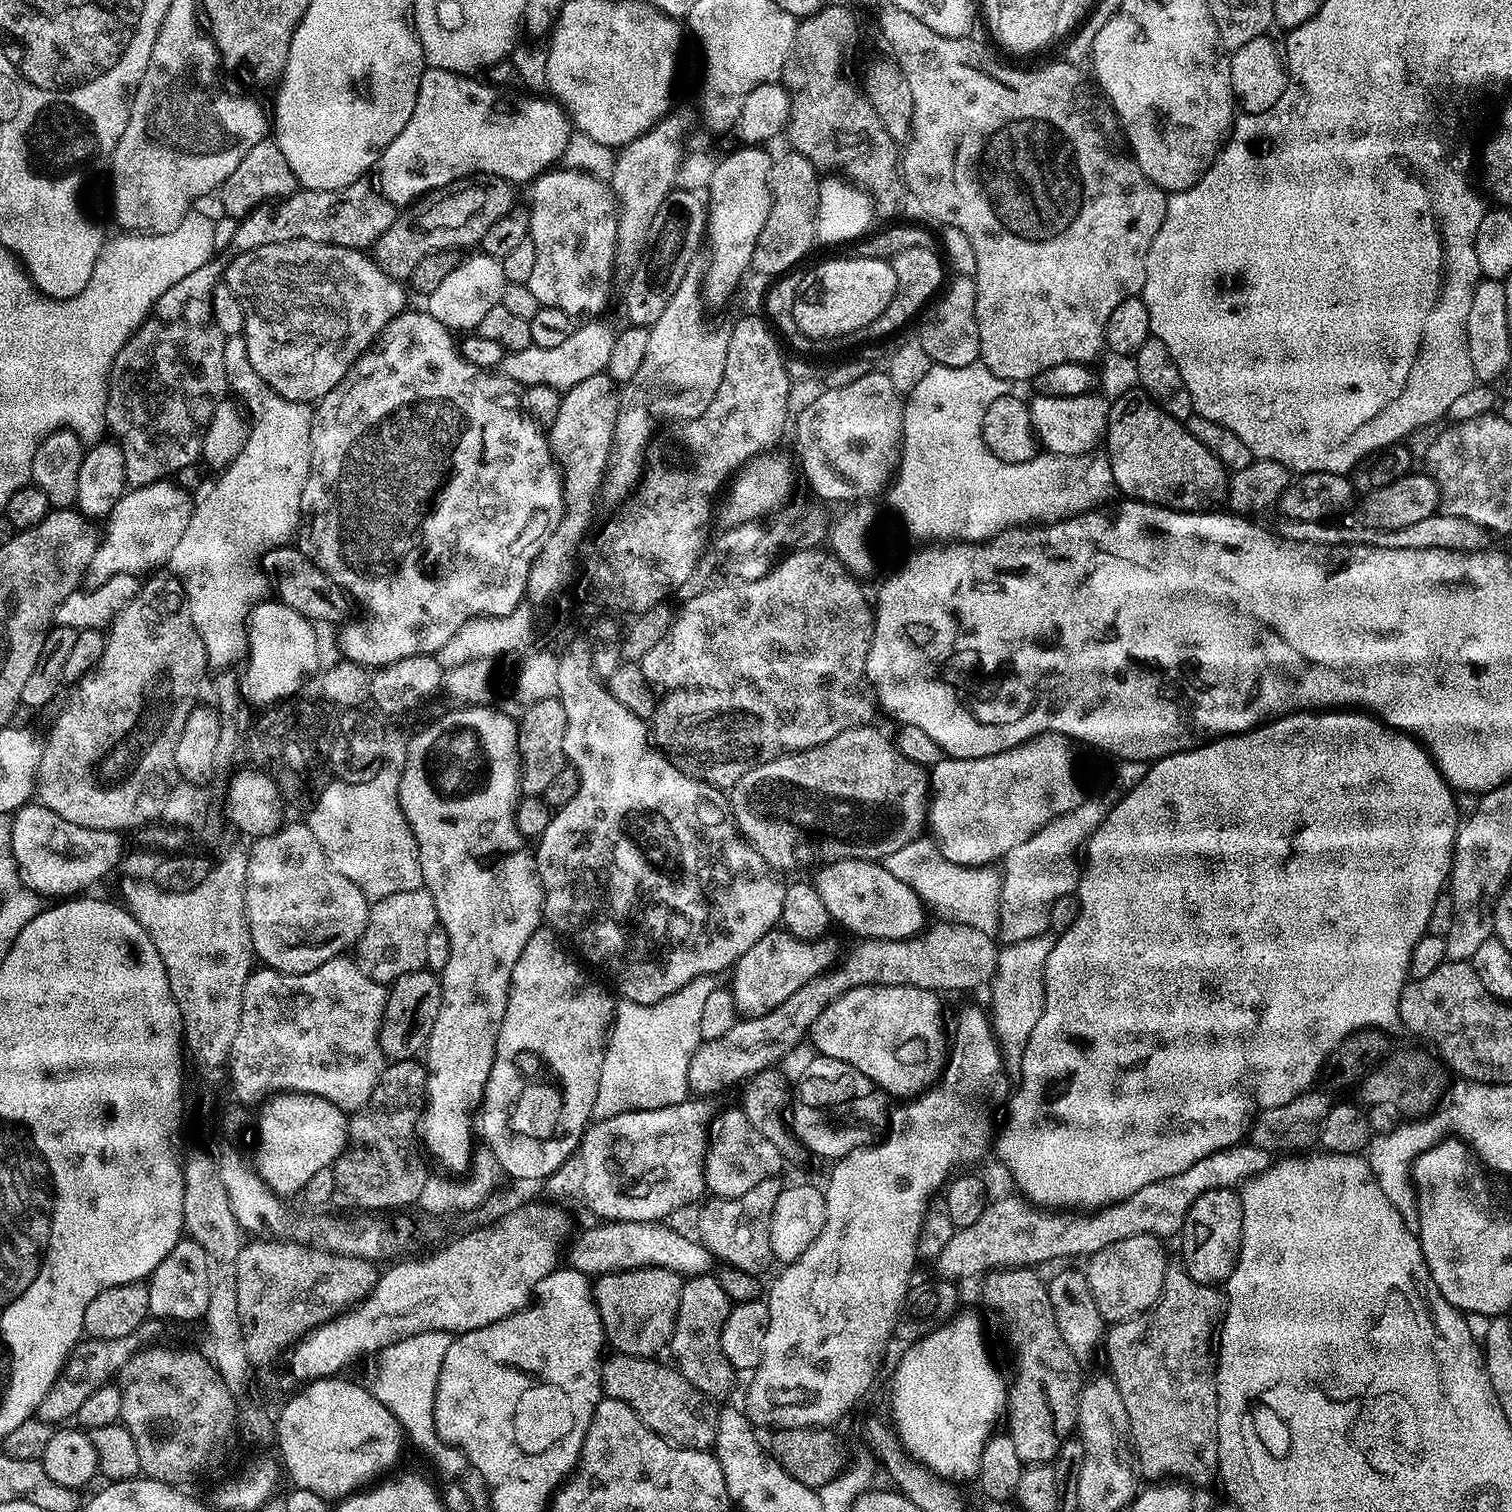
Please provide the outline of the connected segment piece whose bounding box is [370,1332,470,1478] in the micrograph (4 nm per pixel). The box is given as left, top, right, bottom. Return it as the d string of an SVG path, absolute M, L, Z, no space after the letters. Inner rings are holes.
M426 1332L424 1334L414 1334L394 1346L383 1348L375 1357L376 1373L372 1376L372 1384L370 1383L372 1396L378 1398L378 1402L382 1402L382 1406L386 1406L386 1410L390 1410L390 1414L394 1414L394 1418L400 1423L403 1435L411 1443L413 1440L422 1451L432 1458L433 1462L436 1463L437 1470L442 1475L448 1476L444 1478L460 1478L460 1475L466 1470L469 1471L470 1468L468 1455L464 1453L463 1448L455 1448L453 1444L447 1444L438 1434L434 1416L436 1392L439 1390L439 1374L442 1370L442 1358L446 1358L446 1350L450 1350L452 1339L453 1337L447 1332Z

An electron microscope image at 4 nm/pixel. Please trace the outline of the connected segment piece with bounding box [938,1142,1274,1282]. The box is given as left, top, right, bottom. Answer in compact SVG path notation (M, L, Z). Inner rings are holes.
M1241 1142L1228 1149L1227 1152L1215 1152L1190 1166L1190 1170L1182 1170L1182 1174L1174 1174L1174 1178L1162 1178L1162 1182L1150 1182L1150 1186L1142 1186L1130 1198L1119 1200L1117 1204L1105 1204L1095 1210L1049 1210L1044 1206L1037 1206L1027 1199L1016 1196L1004 1196L1001 1200L993 1199L982 1210L982 1218L974 1222L974 1226L957 1228L952 1232L946 1250L942 1250L938 1267L939 1275L945 1281L961 1282L971 1276L983 1277L989 1270L998 1268L1027 1268L1040 1266L1047 1260L1064 1260L1067 1256L1093 1256L1098 1250L1110 1246L1114 1242L1122 1242L1126 1238L1135 1236L1158 1236L1167 1238L1179 1237L1184 1230L1186 1214L1202 1194L1219 1188L1239 1189L1257 1176L1263 1174L1274 1163L1273 1157L1261 1148L1255 1148L1250 1142Z

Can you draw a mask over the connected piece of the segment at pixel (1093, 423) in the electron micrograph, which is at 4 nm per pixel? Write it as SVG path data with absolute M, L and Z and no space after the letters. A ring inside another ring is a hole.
M1091 392L1086 395L1079 395L1078 398L1053 398L1053 396L1035 395L1034 400L1029 401L1028 409L1031 414L1031 424L1033 433L1047 451L1067 456L1082 456L1093 451L1099 444L1100 440L1105 437L1108 431L1108 406L1109 401L1103 400L1102 397L1096 396L1097 393Z

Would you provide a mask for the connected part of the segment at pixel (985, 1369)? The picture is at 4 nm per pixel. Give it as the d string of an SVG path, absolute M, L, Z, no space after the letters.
M959 1315L949 1323L936 1328L928 1336L913 1343L911 1346L904 1348L904 1357L896 1364L896 1373L892 1376L892 1416L896 1435L900 1437L904 1444L904 1449L913 1456L918 1462L922 1462L932 1472L943 1476L945 1480L952 1482L958 1480L968 1480L977 1475L980 1470L980 1459L982 1458L982 1450L986 1446L988 1437L993 1435L996 1424L996 1419L1003 1417L1006 1412L1006 1405L1008 1403L1008 1390L1006 1387L1006 1380L1000 1377L998 1369L992 1365L992 1360L988 1357L988 1352L984 1349L984 1332L980 1329L980 1320L976 1316Z

